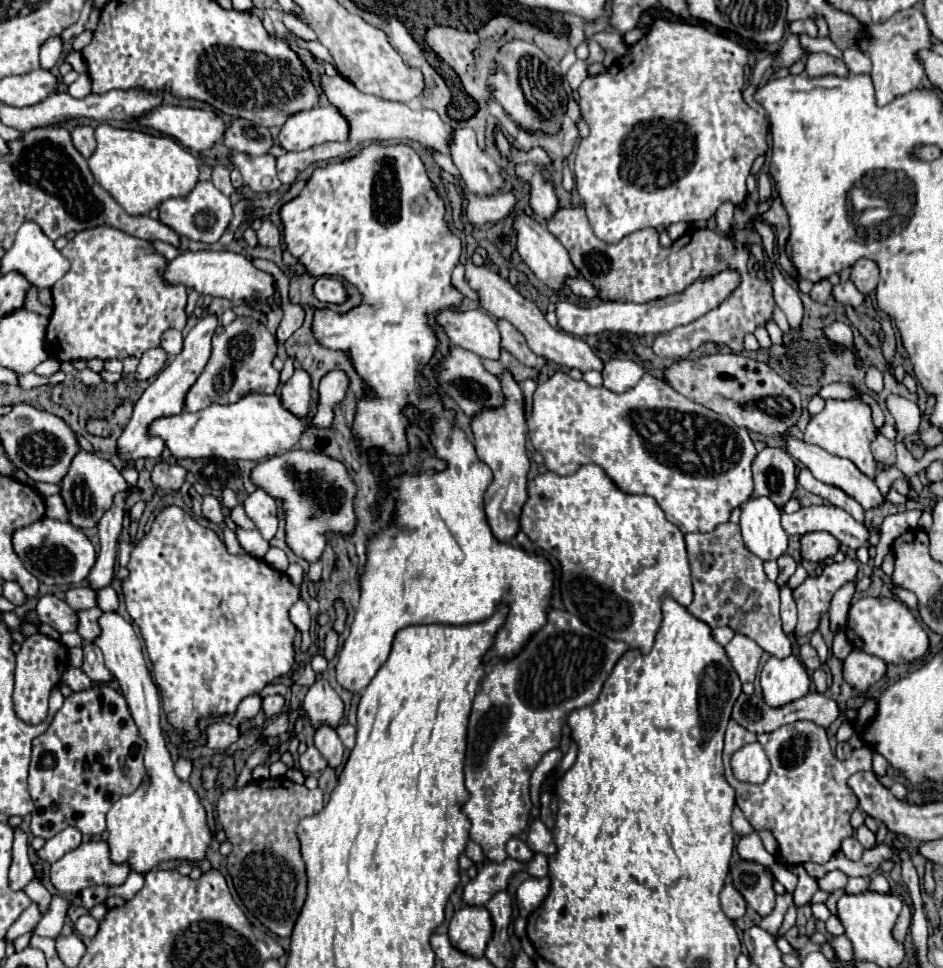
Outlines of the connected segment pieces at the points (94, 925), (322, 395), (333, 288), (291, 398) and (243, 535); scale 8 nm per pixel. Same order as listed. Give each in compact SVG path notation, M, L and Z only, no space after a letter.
M85 914L85 916L81 916L81 918L75 922L75 930L77 930L81 936L95 936L97 930L99 930L99 922L97 922L91 914Z
M333 370L323 376L319 384L319 410L311 420L317 428L329 428L333 422L333 408L343 400L349 378L341 370Z
M325 276L323 278L317 278L313 292L315 292L315 296L319 300L331 302L331 304L341 304L347 298L345 288L341 286L341 282L335 280L335 278L325 278Z
M297 368L291 380L281 388L281 404L299 418L307 418L311 404L311 378L303 368Z
M237 526L235 536L237 536L237 542L243 546L243 550L257 558L263 558L265 552L269 550L269 544L263 540L263 536L257 530L243 530Z

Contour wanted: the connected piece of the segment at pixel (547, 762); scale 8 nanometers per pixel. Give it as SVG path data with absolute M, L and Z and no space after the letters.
M555 748L555 750L547 752L547 754L543 756L543 760L537 764L537 768L533 770L529 784L531 784L531 802L533 802L535 806L541 806L541 804L539 804L539 794L541 794L541 786L543 786L545 776L561 762L561 758L563 758L563 752L561 752L559 748Z

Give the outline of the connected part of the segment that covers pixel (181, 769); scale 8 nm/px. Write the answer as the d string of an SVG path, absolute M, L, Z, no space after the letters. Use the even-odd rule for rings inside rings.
M177 758L177 760L175 760L175 774L177 774L181 780L189 780L191 760L189 760L189 758Z

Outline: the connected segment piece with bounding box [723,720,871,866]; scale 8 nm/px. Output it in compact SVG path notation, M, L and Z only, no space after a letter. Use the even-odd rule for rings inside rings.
M731 720L725 732L723 764L725 778L737 792L737 806L743 810L747 822L755 830L773 832L773 836L779 842L777 858L783 864L787 866L805 862L825 864L839 850L841 842L847 836L853 836L849 816L859 806L859 800L855 800L855 794L847 784L847 778L859 770L871 768L871 750L867 746L853 750L853 758L849 760L847 766L847 762L839 762L835 758L825 728L817 726L815 722L803 720L777 728L775 732L769 734L751 734ZM751 742L763 744L771 760L771 774L765 784L739 782L733 774L727 774L727 762L733 756L733 752Z

